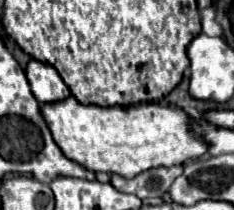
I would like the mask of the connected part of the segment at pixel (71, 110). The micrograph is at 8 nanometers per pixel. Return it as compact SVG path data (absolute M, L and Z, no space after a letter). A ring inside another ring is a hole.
M69 97L65 101L47 103L43 105L43 117L47 117L47 125L53 133L55 143L61 147L61 151L91 171L105 171L105 173L117 173L121 177L133 179L139 173L151 169L151 167L171 167L171 165L183 165L189 159L199 159L207 155L209 143L197 135L191 129L193 117L187 115L181 107L171 105L159 105L159 103L139 103L131 105L127 109L123 107L97 107L97 105L83 105L75 97Z

